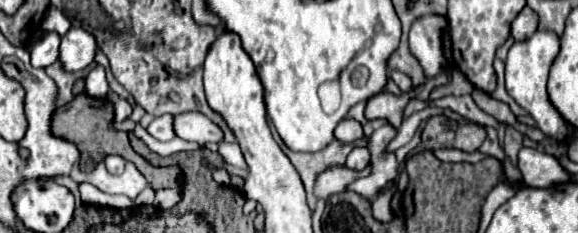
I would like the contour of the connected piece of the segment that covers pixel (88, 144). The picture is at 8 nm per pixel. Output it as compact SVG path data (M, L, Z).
M87 94L75 96L69 104L59 106L59 108L53 112L51 130L53 130L53 136L63 138L63 140L67 140L67 142L73 142L73 144L79 148L79 152L81 152L79 166L81 166L83 172L89 172L97 162L105 160L105 156L117 154L117 156L121 156L121 158L133 162L133 164L141 170L141 174L149 180L149 184L153 186L153 190L173 188L173 184L179 184L179 182L181 182L181 168L179 168L179 166L155 168L155 166L151 166L143 156L139 156L139 154L131 148L129 138L127 138L127 132L115 130L113 124L109 122L109 102L107 102L107 100L97 100L97 98L91 98L91 96L87 96Z

